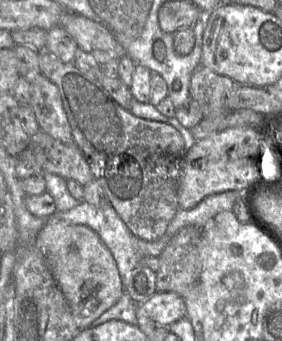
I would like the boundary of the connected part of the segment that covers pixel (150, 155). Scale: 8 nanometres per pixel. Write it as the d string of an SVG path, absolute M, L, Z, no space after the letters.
M44 50L39 51L39 66L41 73L57 86L73 142L83 153L93 178L100 183L122 221L142 240L154 241L162 237L180 208L177 193L181 164L186 154L181 133L170 124L136 117L115 101L95 76L81 71L74 62L64 63Z

